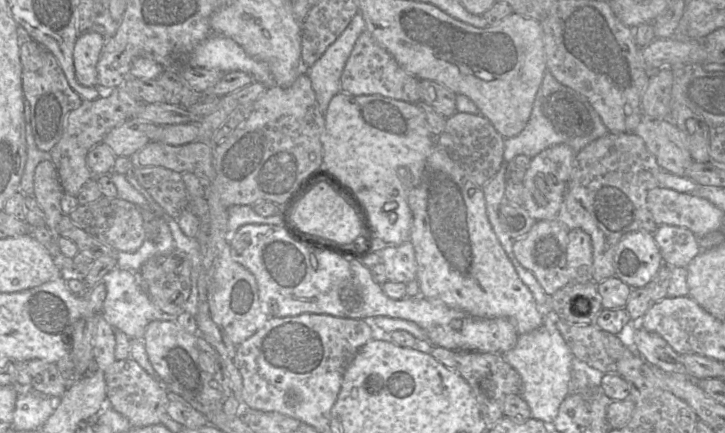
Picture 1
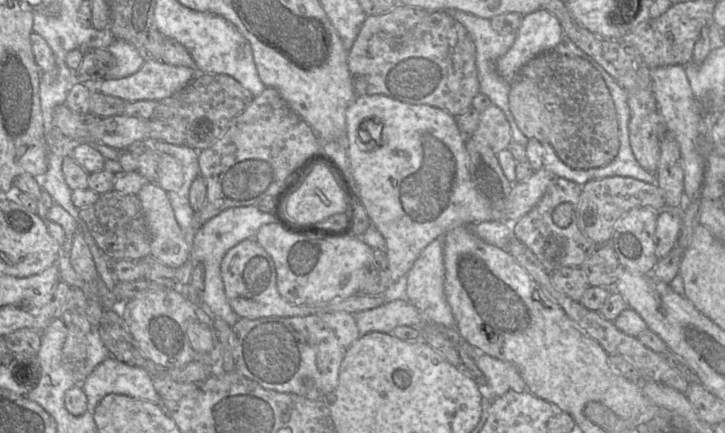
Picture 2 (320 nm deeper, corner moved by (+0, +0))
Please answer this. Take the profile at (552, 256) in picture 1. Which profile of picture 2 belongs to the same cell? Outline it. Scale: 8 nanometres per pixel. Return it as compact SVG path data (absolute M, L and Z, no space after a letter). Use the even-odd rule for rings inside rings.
M554 177L536 205L522 216L513 228L514 237L535 254L548 273L563 267L580 267L597 248L597 245L582 234L577 225L576 208L580 193L581 186L577 183ZM563 202L572 205L572 216L568 226L559 227L553 222L552 212Z

